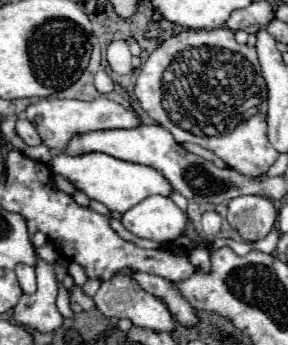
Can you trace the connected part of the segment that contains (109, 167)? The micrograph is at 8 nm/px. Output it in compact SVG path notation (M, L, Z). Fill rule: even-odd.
M61 152L49 160L49 168L53 174L67 178L77 190L85 192L91 200L97 200L105 204L109 210L121 212L121 214L151 194L169 196L173 192L169 182L157 170L147 168L143 164L125 162L103 152L87 152L87 154L77 154L77 156Z

